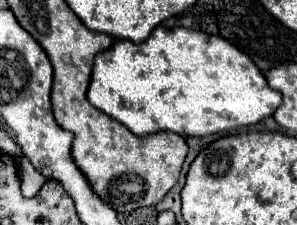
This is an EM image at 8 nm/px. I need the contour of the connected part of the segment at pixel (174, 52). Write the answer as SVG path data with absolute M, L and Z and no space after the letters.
M157 26L143 44L119 40L109 50L101 52L95 58L87 98L97 110L127 126L135 136L147 136L161 130L177 132L181 136L227 132L239 126L257 124L281 104L281 92L269 88L255 62L229 40L199 30L165 26Z

